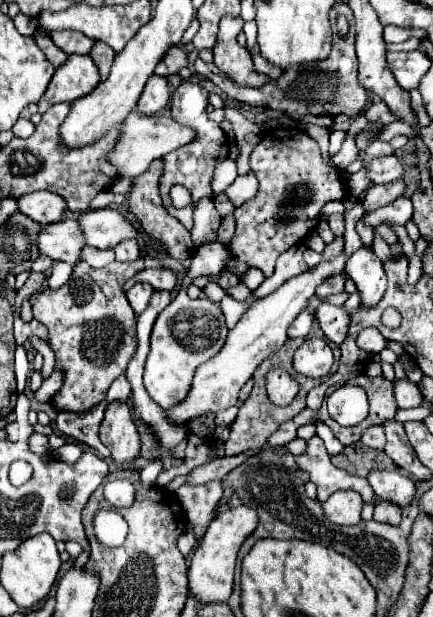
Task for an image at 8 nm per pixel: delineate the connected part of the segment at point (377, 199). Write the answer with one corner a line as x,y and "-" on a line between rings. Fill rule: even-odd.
398,179
394,183
386,183
386,185
372,185
364,197
364,209
370,211
370,207
384,207
384,205
392,203
394,199
402,197
404,191
406,191
404,179

